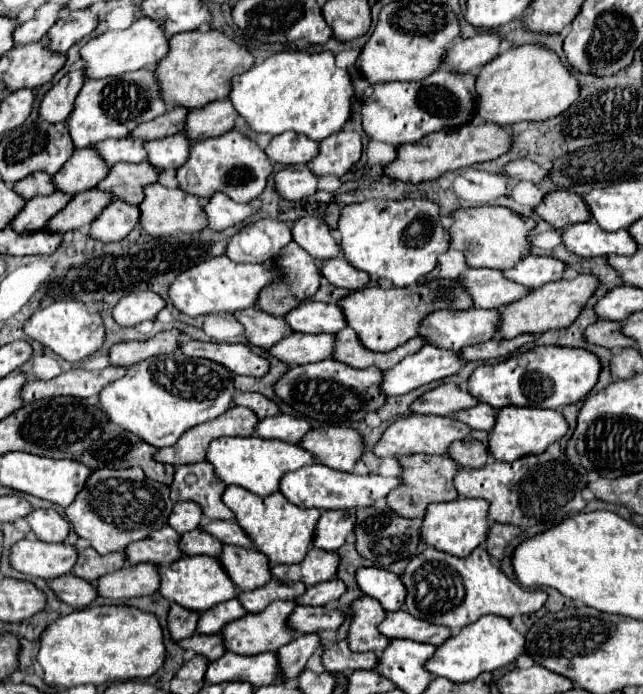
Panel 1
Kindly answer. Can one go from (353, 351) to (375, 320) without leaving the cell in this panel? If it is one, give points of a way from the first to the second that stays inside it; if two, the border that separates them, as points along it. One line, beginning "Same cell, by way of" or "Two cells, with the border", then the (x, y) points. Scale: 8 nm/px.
Two cells, with the border (347, 327), (351, 327), (356, 332), (359, 342), (367, 350), (371, 350), (371, 352), (391, 352), (391, 350), (398, 348), (407, 340), (416, 337)

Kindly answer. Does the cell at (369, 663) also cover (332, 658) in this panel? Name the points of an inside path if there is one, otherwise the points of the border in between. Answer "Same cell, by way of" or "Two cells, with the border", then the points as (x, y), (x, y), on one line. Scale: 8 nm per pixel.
Same cell, by way of (350, 661)

